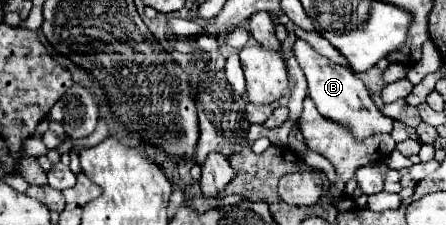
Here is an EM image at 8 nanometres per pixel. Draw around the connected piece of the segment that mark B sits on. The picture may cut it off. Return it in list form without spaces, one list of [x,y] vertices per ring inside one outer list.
[[[297,39],[293,51],[295,51],[295,57],[297,57],[303,73],[305,73],[307,87],[309,87],[309,97],[315,101],[319,113],[325,119],[333,119],[335,123],[339,123],[343,127],[349,127],[349,131],[351,131],[351,135],[355,135],[355,139],[367,139],[375,133],[391,133],[393,119],[385,117],[375,107],[373,99],[369,97],[367,87],[363,85],[363,81],[351,69],[325,59],[303,39]]]

